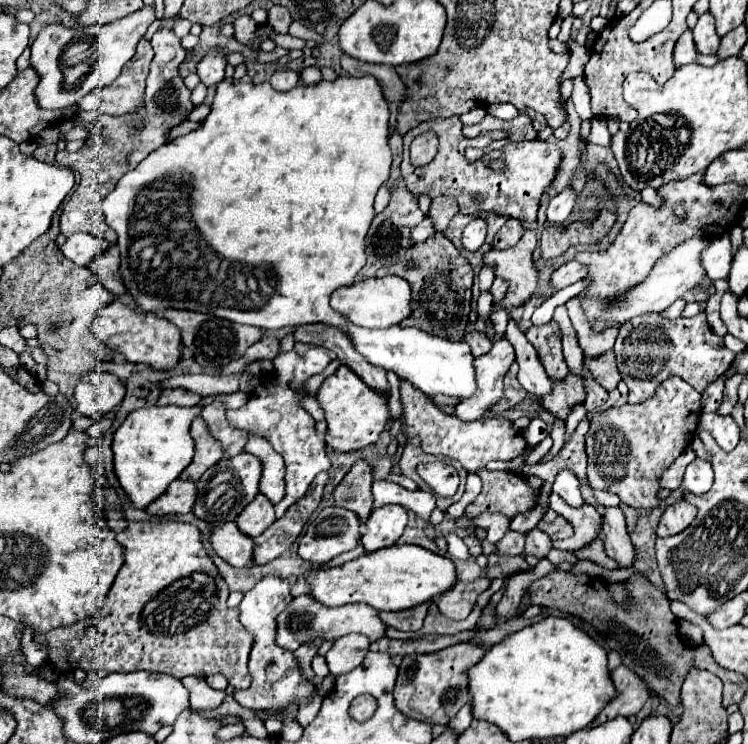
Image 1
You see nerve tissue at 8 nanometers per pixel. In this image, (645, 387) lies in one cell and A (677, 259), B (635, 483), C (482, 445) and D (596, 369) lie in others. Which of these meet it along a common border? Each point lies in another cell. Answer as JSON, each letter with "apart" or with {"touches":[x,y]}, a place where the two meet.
{"A":{"touches":[638,315]},"B":{"touches":[660,383]},"C":"apart","D":{"touches":[616,364]}}

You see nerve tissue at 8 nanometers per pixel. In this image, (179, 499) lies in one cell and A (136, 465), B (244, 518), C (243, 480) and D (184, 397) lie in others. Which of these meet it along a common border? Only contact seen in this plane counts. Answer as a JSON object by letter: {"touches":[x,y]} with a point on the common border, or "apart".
{"A":{"touches":[162,494]},"B":"apart","C":{"touches":[195,496]},"D":"apart"}

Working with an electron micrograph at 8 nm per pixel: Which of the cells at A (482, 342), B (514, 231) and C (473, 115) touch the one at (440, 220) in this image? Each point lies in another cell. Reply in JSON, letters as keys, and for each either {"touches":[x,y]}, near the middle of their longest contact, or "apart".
{"A":"apart","B":"apart","C":"apart"}

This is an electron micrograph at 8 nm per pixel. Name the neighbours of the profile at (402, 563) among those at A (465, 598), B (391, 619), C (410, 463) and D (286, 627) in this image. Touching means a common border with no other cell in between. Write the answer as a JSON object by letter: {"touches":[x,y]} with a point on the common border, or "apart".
{"A":{"touches":[445,591]},"B":{"touches":[407,607]},"C":"apart","D":{"touches":[342,603]}}

